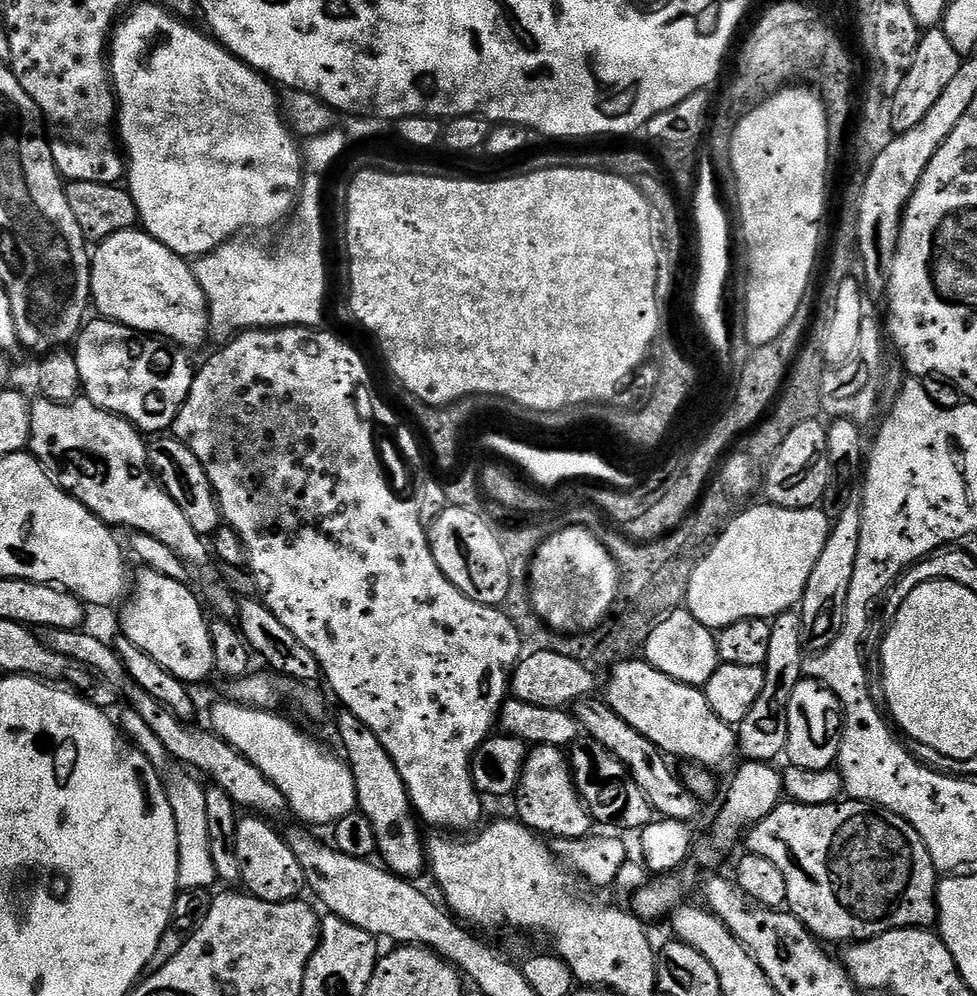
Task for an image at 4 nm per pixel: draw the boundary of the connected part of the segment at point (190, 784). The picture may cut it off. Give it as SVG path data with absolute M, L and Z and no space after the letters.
M131 708L118 716L118 726L125 737L151 762L161 778L166 790L167 801L174 810L174 822L178 830L178 889L209 890L217 887L214 858L210 854L210 830L207 829L205 785L180 761L173 759L154 730L142 721L140 715Z

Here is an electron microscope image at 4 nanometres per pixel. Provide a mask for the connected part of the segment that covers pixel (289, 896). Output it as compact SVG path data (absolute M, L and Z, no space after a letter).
M252 814L236 825L238 838L238 866L242 866L242 884L251 895L266 902L286 902L297 899L305 891L304 875L294 850L283 835L271 828L267 819Z

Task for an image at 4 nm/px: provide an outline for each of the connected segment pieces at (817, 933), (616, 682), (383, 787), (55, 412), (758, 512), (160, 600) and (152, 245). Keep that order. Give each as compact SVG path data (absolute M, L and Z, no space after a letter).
M851 798L845 799L843 802L823 804L822 806L782 802L769 816L762 818L748 829L746 833L747 840L747 851L751 855L770 858L770 862L774 862L774 866L778 866L778 870L782 870L782 878L786 878L787 907L792 915L797 916L812 931L812 935L821 942L827 942L829 945L847 946L853 942L872 940L876 936L881 936L883 932L889 932L895 928L931 929L937 923L936 890L938 887L938 873L930 854L926 850L926 846L922 842L922 838L918 838L918 830L914 830L914 826L910 826L905 820L898 818L898 814L894 814L885 808L879 808L877 804L863 804L862 801Z
M633 658L622 660L611 669L608 676L608 696L606 703L618 714L618 718L625 720L642 738L654 742L654 746L669 757L681 756L684 760L693 760L693 765L705 770L717 770L723 766L727 760L732 760L738 756L737 733L733 725L722 722L718 714L710 706L710 702L705 698L703 691L699 687L692 687L681 681L676 681L672 677L658 671L652 664L644 658Z
M347 710L341 713L336 720L336 732L344 743L343 755L352 769L352 777L356 779L359 811L364 812L366 818L370 818L370 826L374 826L376 850L379 859L384 859L381 860L383 867L401 878L416 878L412 876L420 876L423 872L425 875L426 840L420 837L421 825L414 815L402 774L398 774L398 766L394 766L390 754L386 754L386 746L378 742L378 734L374 734L362 718Z
M43 398L37 401L30 408L28 448L59 488L82 502L82 506L86 506L86 510L93 512L103 524L116 530L128 528L132 532L158 538L162 546L170 546L170 550L174 550L174 554L178 554L178 558L182 558L193 569L204 568L208 563L213 563L214 556L210 551L209 541L200 536L194 526L190 526L178 502L174 502L174 498L170 498L170 494L166 494L166 490L160 486L152 465L148 463L145 437L131 422L94 406L87 398L73 400L70 404L55 404Z
M771 502L763 503L741 516L740 513L733 515L727 528L716 537L706 554L701 555L692 571L686 608L711 630L725 628L746 618L768 620L795 609L804 597L806 582L810 582L810 570L814 570L814 562L818 562L822 546L826 546L830 521L819 507L777 508Z
M141 567L139 571L140 573L137 576L135 573L134 576L134 582L135 585L137 582L138 588L133 589L132 597L123 603L118 612L121 633L184 685L193 686L193 684L202 683L208 675L211 677L215 673L216 667L214 666L214 642L210 638L208 629L210 616L201 597L197 593L196 597L188 584L174 582L174 578L166 578L166 574L158 574L146 567Z
M143 230L119 232L95 245L92 252L92 304L103 319L125 324L136 332L155 334L185 350L202 347L210 333L208 300L192 273L189 261L176 256Z

